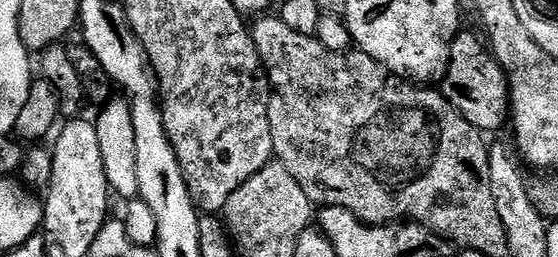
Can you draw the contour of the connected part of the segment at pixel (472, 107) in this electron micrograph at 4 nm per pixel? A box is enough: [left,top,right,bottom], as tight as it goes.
[438,30,509,134]

